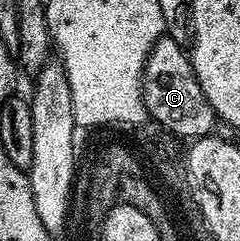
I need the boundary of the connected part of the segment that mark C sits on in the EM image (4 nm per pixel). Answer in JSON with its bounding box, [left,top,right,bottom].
[142,34,217,140]

